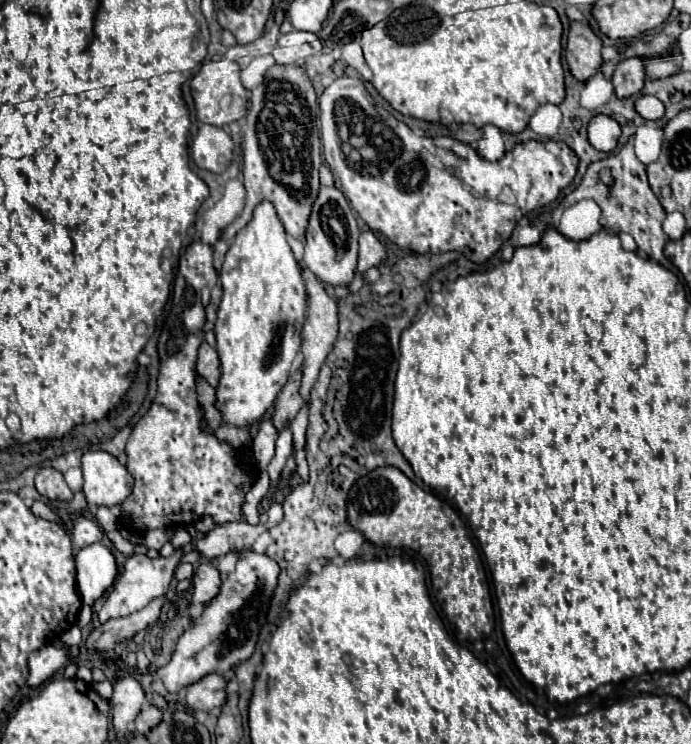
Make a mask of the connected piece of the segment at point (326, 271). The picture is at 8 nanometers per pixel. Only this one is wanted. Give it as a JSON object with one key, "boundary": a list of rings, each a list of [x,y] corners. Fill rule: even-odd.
{"boundary":[[[320,187],[318,199],[314,203],[310,225],[306,229],[306,243],[304,243],[304,263],[308,269],[322,281],[332,287],[350,285],[356,273],[356,259],[358,259],[358,235],[360,229],[356,225],[356,217],[336,187]]]}

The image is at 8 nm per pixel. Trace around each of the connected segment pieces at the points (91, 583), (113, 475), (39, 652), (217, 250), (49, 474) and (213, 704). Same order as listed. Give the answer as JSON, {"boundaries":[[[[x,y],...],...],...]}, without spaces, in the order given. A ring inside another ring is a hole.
{"boundaries":[[[[92,543],[78,551],[76,571],[76,583],[82,603],[94,605],[94,601],[102,597],[102,593],[114,583],[118,575],[116,557],[106,545]]],[[[86,451],[82,455],[84,495],[90,507],[114,507],[130,495],[132,477],[126,467],[106,451]]],[[[44,645],[42,649],[36,649],[30,655],[30,677],[28,677],[28,685],[30,687],[38,687],[42,685],[48,677],[52,677],[58,669],[64,667],[64,663],[68,663],[70,655],[70,647],[62,645]]],[[[218,239],[216,245],[214,245],[214,269],[216,269],[216,273],[220,273],[222,257],[226,255],[226,249],[228,249],[228,245],[226,245],[222,239]]],[[[42,467],[36,473],[36,489],[40,495],[48,497],[50,501],[60,499],[60,501],[68,501],[72,499],[72,491],[64,481],[64,475],[60,471],[56,471],[54,467]]],[[[218,673],[206,675],[202,681],[190,685],[186,689],[188,707],[194,711],[212,711],[222,709],[226,705],[226,679]]]]}

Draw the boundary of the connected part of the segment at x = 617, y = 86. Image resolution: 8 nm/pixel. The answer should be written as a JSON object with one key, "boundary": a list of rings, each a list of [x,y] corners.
{"boundary":[[[638,57],[620,61],[614,75],[612,75],[614,93],[618,99],[626,99],[630,95],[636,95],[642,89],[644,81],[646,81],[644,65],[642,65],[642,61],[638,61]]]}

